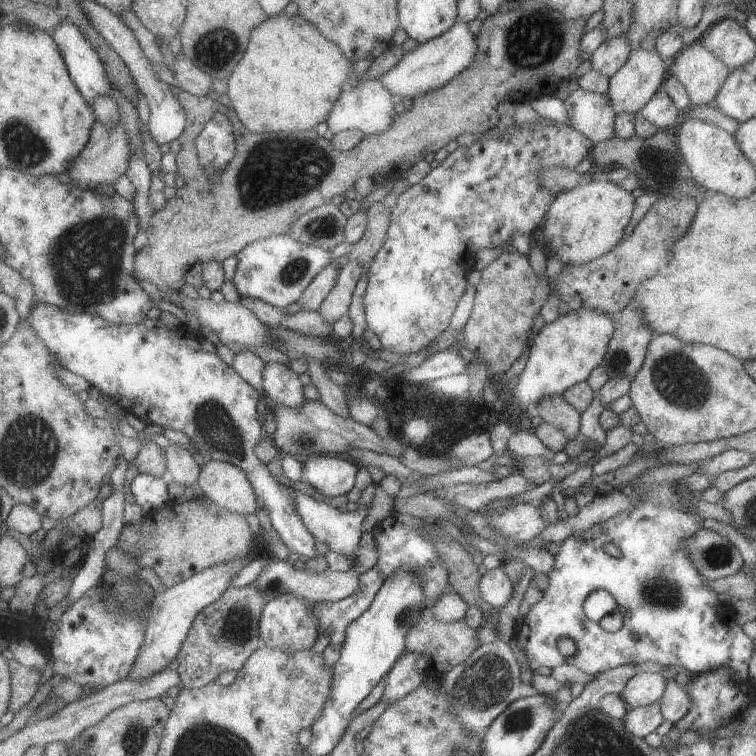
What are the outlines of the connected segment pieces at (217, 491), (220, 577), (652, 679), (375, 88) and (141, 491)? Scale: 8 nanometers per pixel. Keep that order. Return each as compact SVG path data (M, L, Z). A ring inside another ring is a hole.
M212 459L205 463L203 470L200 484L210 499L242 516L262 515L256 487L243 468Z
M250 552L244 558L207 568L196 576L176 586L169 587L165 592L158 594L156 602L152 606L152 620L150 620L147 627L146 644L144 644L142 654L138 658L138 662L135 664L129 678L132 680L148 680L148 678L158 676L160 672L164 672L166 668L169 668L170 663L178 658L178 654L180 654L180 650L182 650L192 626L194 626L194 620L231 589L234 580L242 574L242 570L248 568L254 560L258 560L256 556L254 559L252 552Z
M642 672L634 675L624 687L621 696L629 710L638 706L650 706L662 700L666 679L660 673Z
M367 79L356 88L346 88L342 98L338 100L337 107L329 118L330 128L334 133L360 130L364 135L382 134L394 126L399 115L395 111L396 99L393 93L378 79Z
M140 472L133 480L130 491L147 512L162 511L172 500L169 483L170 479Z

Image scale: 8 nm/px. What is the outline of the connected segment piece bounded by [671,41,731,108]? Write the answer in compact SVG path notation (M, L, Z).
M700 41L685 46L671 61L672 73L686 88L693 108L711 106L731 73Z

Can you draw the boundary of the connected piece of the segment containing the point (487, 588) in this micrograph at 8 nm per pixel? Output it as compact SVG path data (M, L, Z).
M503 567L488 569L485 574L481 575L478 582L482 598L496 609L508 604L514 594L514 585Z

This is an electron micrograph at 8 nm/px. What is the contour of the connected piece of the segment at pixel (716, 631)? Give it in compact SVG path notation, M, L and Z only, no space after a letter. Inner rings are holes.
M638 477L632 478L617 492L623 492L628 498L636 500L636 508L631 512L620 512L606 522L600 522L580 534L574 533L562 541L560 552L554 557L554 572L548 574L548 588L543 592L542 600L531 605L529 612L519 621L515 637L526 654L528 670L535 672L540 666L553 669L560 663L570 663L582 672L596 676L618 666L650 661L662 666L674 664L696 676L724 666L732 670L732 680L749 680L750 659L755 651L753 639L744 634L741 624L734 621L730 604L704 584L704 577L696 570L684 550L686 540L703 528L702 517L690 514L682 508L686 500L698 499L698 493L686 490L686 486L680 481L644 486L644 482ZM609 543L621 550L621 558L615 558L604 551L604 544ZM600 589L612 593L623 614L623 626L617 632L606 631L600 627L599 622L589 622L586 619L585 598ZM564 636L572 638L577 644L576 654L568 658L559 654L557 645L558 638Z

